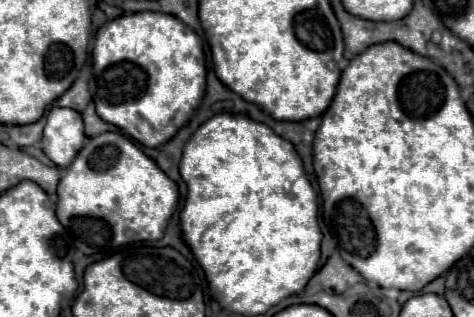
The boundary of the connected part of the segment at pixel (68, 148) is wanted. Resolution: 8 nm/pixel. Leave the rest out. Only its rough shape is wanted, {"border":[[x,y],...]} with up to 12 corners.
{"border":[[51,108],[41,138],[45,156],[67,168],[83,148],[79,112]]}

